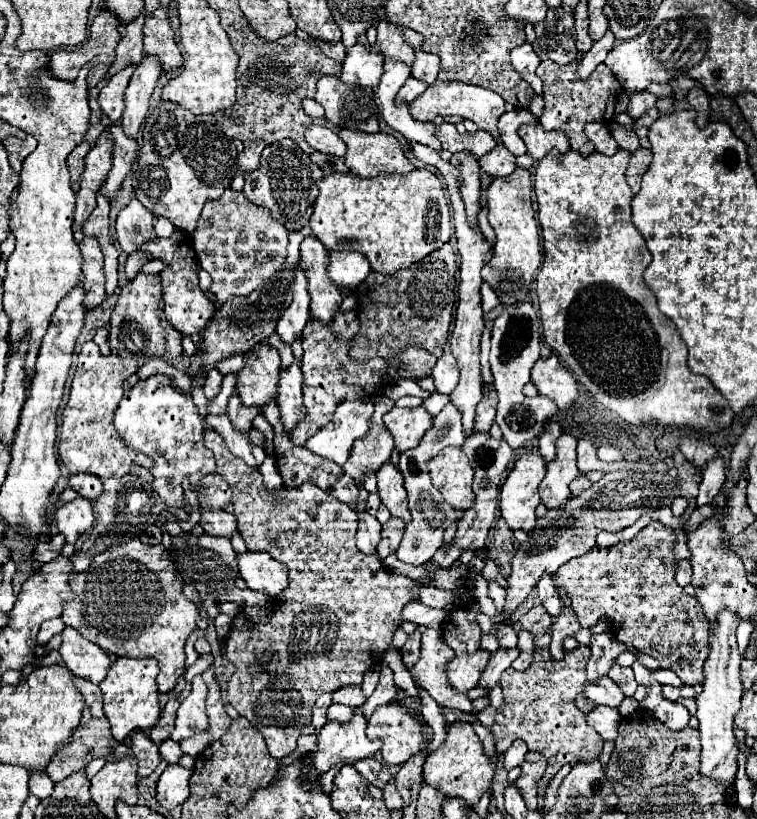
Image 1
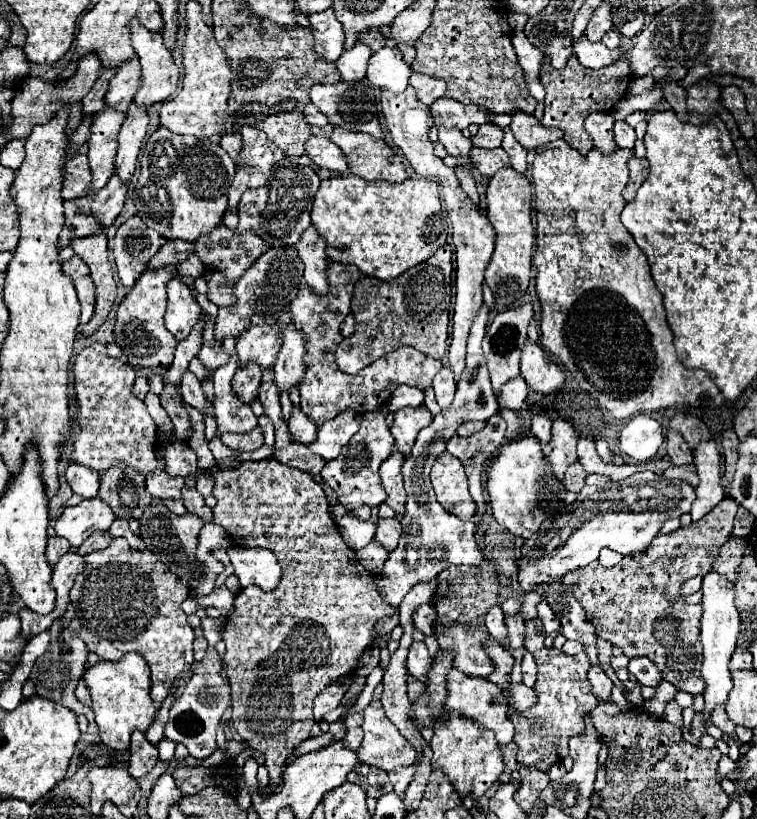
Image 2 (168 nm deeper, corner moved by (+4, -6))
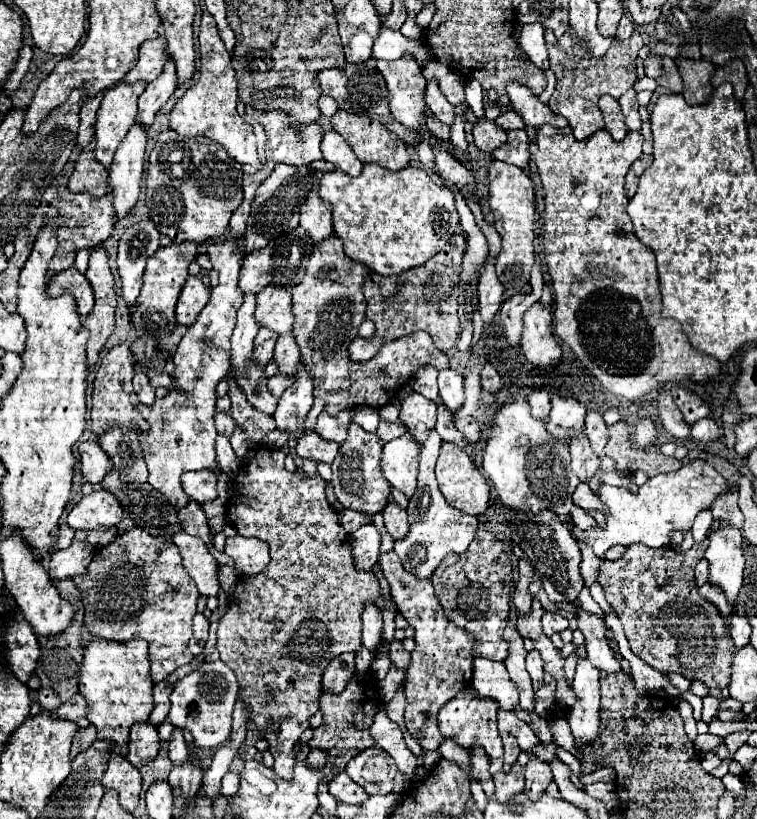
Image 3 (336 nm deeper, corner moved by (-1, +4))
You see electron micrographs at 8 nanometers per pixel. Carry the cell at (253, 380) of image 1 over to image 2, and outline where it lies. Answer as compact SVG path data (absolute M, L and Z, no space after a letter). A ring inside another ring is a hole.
M280 323L248 327L248 331L238 337L236 345L240 365L244 367L248 361L254 359L262 369L272 369L276 351L280 351L280 327Z

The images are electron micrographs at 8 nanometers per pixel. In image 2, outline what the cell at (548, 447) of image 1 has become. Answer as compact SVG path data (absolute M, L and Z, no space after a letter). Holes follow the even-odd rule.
M532 415L530 419L530 431L540 439L540 443L548 443L550 441L550 417L548 415Z

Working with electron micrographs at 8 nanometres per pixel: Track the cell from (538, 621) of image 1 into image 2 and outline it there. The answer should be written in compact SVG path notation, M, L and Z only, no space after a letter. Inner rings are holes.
M540 619L526 621L524 647L534 653L536 658L537 680L534 691L538 695L538 703L532 709L524 711L522 715L518 713L510 715L516 727L514 743L518 745L518 755L516 755L518 763L536 767L540 771L548 771L554 763L562 761L568 755L568 739L584 731L584 711L594 709L598 705L598 699L594 697L586 677L590 669L586 652L583 651L576 657L566 657L559 649L545 648L544 640L545 635Z

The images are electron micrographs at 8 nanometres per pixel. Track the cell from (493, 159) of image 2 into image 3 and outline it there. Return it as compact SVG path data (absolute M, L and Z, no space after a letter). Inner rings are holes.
M483 119L473 125L473 139L475 139L473 143L479 151L493 153L493 149L499 149L505 143L507 131L501 129L499 125L495 125L495 121Z

